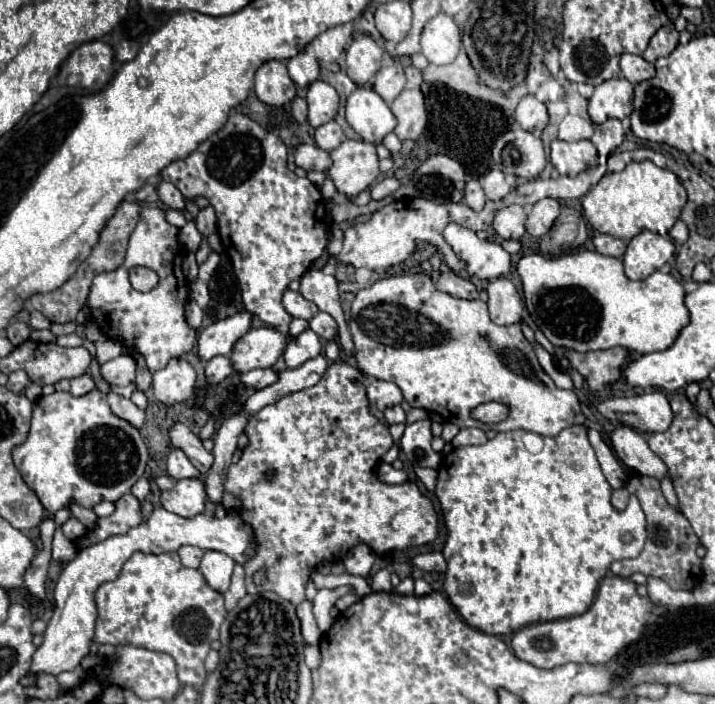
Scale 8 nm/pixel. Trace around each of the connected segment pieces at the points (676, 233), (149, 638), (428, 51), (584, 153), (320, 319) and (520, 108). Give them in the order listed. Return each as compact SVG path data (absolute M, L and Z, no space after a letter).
M677 220L677 222L675 222L675 226L671 228L669 236L671 236L675 242L683 244L683 242L689 238L689 228L687 228L687 224L685 224L683 220Z
M137 552L123 566L115 582L107 582L99 588L95 602L99 610L95 624L97 644L131 644L171 654L177 662L181 684L193 688L203 686L207 678L203 662L211 650L209 644L219 638L219 626L225 620L225 604L223 594L215 592L199 570L185 568L177 552Z
M437 14L421 32L421 52L431 64L451 64L461 48L461 32L451 16Z
M591 140L579 142L551 142L551 162L561 176L577 176L589 166L597 164L597 150Z
M319 312L317 316L313 316L313 318L309 320L309 326L313 328L313 332L315 332L319 338L325 338L325 340L335 338L335 334L337 334L337 322L335 322L327 312Z
M525 96L515 110L515 120L523 130L529 132L541 132L549 124L549 114L543 102L539 102L535 96Z

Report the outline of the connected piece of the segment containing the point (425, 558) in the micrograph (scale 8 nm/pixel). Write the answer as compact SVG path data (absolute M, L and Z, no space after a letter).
M431 552L415 556L412 564L426 572L444 573L447 568L446 560L441 552Z

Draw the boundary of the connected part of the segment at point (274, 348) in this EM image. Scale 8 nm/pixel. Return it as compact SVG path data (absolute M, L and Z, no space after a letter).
M261 326L251 328L245 336L241 336L231 352L233 366L239 374L255 370L255 368L271 368L277 358L283 354L289 338L275 328Z

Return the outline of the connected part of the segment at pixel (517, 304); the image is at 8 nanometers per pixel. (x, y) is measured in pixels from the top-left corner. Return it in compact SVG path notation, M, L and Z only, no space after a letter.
M497 278L489 282L489 316L499 326L509 326L515 322L521 322L523 312L523 300L521 294L517 294L515 284L509 278Z

